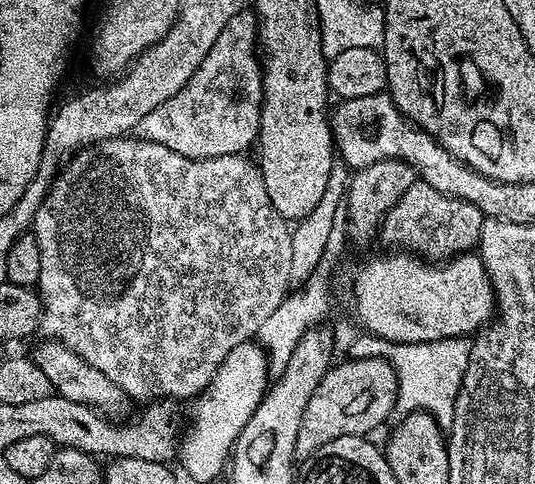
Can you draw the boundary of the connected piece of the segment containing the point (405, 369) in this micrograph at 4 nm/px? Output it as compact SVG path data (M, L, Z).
M459 337L449 340L449 343L458 351L432 350L429 343L391 343L389 344L388 358L398 374L398 402L403 412L429 411L439 427L448 429L454 420L454 406L456 397L460 393L462 378L468 369L470 343Z

